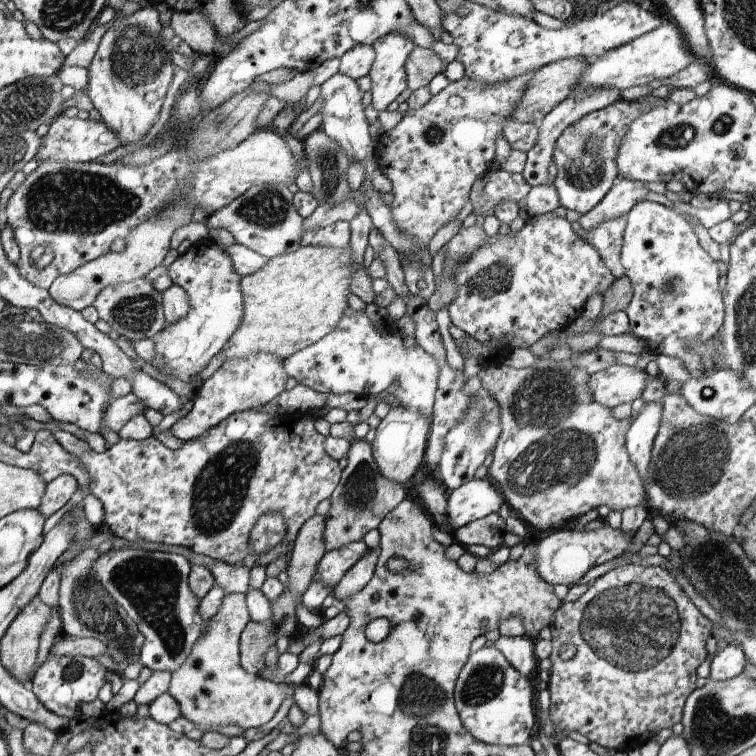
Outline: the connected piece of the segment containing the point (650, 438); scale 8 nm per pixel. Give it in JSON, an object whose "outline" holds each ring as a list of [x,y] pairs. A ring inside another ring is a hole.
{"outline":[[[644,402],[642,410],[629,426],[626,435],[626,448],[629,450],[630,460],[641,473],[642,481],[646,481],[648,464],[652,446],[662,422],[662,406],[659,402]]]}

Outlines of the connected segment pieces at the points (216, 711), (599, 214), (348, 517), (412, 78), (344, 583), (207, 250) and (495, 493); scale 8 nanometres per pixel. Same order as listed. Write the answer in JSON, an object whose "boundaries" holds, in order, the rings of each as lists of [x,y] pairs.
{"boundaries":[[[[226,595],[220,610],[210,618],[205,635],[189,652],[189,658],[171,673],[168,693],[178,701],[181,716],[194,722],[204,733],[229,724],[244,730],[268,728],[281,704],[294,694],[295,685],[276,684],[242,668],[241,635],[250,621],[246,595]]],[[[618,178],[609,194],[592,211],[580,217],[580,226],[585,230],[592,230],[604,220],[627,215],[639,202],[646,200],[647,192],[646,182]]],[[[356,438],[352,442],[347,462],[346,468],[341,472],[341,480],[336,490],[330,496],[331,507],[324,516],[326,552],[362,541],[370,530],[379,528],[384,517],[396,508],[397,503],[406,499],[405,487],[380,474],[371,444],[365,439]]],[[[415,45],[409,59],[405,62],[408,90],[414,92],[418,88],[426,87],[438,72],[443,73],[442,69],[446,66],[441,59],[434,50]]],[[[380,547],[370,549],[358,562],[354,563],[353,567],[344,574],[342,580],[333,588],[333,596],[336,602],[346,600],[354,594],[358,594],[360,590],[364,590],[364,586],[370,582],[376,570]]],[[[210,236],[198,240],[186,253],[180,255],[170,266],[169,276],[174,285],[181,286],[190,300],[190,312],[182,320],[165,326],[154,338],[154,360],[150,363],[164,376],[174,376],[190,381],[194,374],[200,374],[210,360],[221,352],[234,332],[241,327],[245,300],[242,300],[242,276],[230,260],[230,252],[218,245]]],[[[489,477],[474,478],[448,493],[448,522],[454,530],[500,510],[506,502],[500,488]]]]}

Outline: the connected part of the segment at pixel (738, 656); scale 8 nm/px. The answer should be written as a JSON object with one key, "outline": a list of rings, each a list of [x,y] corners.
{"outline":[[[732,643],[718,654],[713,656],[709,678],[712,680],[728,680],[728,678],[735,678],[738,674],[743,672],[746,666],[746,654],[740,644]]]}

